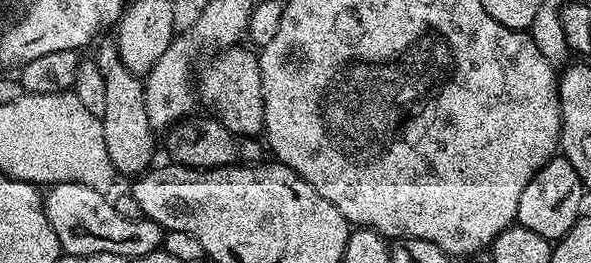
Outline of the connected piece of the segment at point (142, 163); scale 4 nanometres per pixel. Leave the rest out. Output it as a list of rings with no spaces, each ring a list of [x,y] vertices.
[[[113,41],[104,43],[92,54],[92,61],[100,68],[100,76],[104,80],[105,103],[104,112],[100,117],[104,128],[104,144],[108,147],[108,160],[112,160],[119,175],[144,174],[151,169],[155,161],[153,158],[156,131],[148,120],[143,79],[124,68],[124,60],[120,60],[117,45]]]

